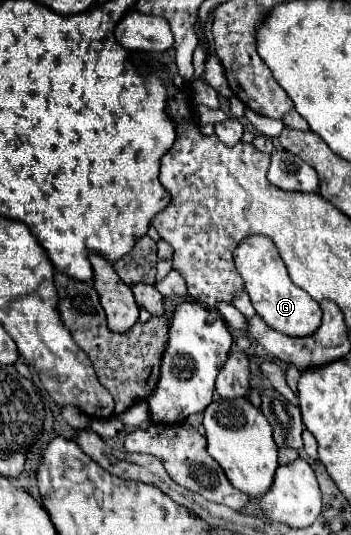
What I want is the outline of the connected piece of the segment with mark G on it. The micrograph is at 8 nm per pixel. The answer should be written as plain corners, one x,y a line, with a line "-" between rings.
250,235
240,241
240,245
234,249
234,263
244,279
244,287
252,299
252,305
256,313
276,331
286,333
290,337
302,337
312,335
320,327
322,309
320,305
300,287
292,283
288,277
288,271
284,267
284,261
278,255
278,249
274,241
266,235

